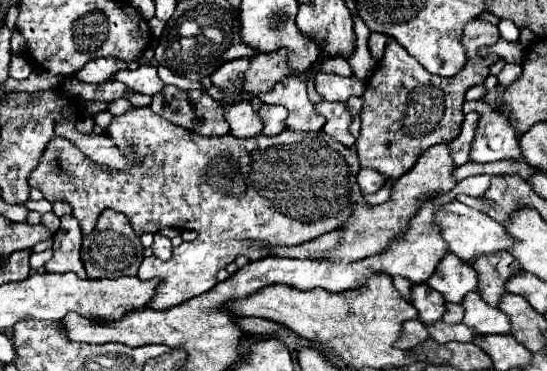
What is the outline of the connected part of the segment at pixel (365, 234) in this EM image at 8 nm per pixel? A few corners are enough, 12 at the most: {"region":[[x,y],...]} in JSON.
{"region":[[448,144],[392,184],[388,202],[356,204],[340,244],[310,258],[384,252],[420,210],[420,194],[456,186]]}

